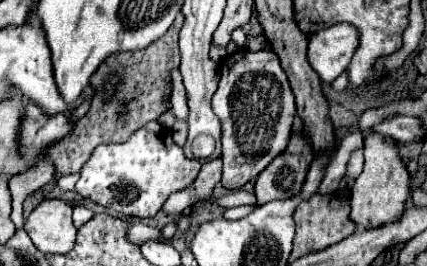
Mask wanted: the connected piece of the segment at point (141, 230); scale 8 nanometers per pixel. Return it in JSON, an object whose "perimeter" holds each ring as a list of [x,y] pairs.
{"perimeter":[[[130,222],[128,224],[130,228],[128,228],[128,242],[136,242],[138,246],[142,246],[142,242],[148,242],[148,240],[152,240],[152,238],[158,238],[158,234],[160,234],[160,230],[158,228],[152,228],[152,226],[146,226],[146,224],[134,224],[134,222]]]}

